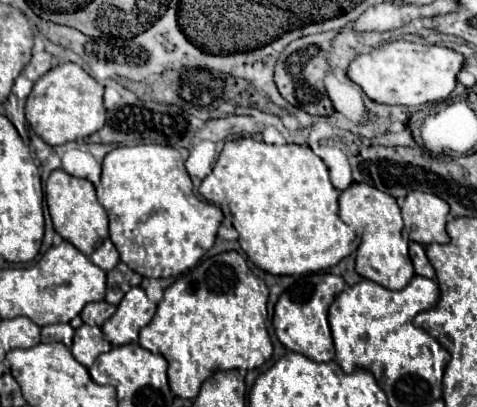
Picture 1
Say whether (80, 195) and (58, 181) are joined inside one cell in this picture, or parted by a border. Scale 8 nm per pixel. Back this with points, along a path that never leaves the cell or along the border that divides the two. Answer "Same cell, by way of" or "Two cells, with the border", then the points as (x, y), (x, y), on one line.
Same cell, by way of (76, 200)

